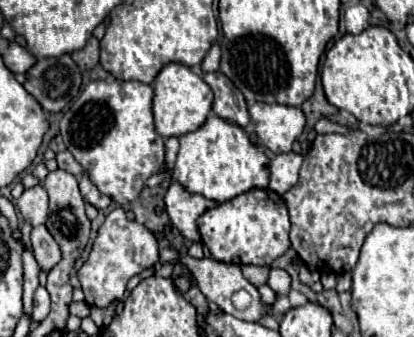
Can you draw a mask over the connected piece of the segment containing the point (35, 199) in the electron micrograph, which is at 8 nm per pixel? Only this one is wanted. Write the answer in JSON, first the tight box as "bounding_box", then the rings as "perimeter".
{"bounding_box":[18,185,48,225],"perimeter":[[[42,185],[24,189],[22,197],[18,199],[18,209],[22,213],[22,217],[32,225],[42,225],[46,223],[48,217],[48,193],[44,191]]]}

